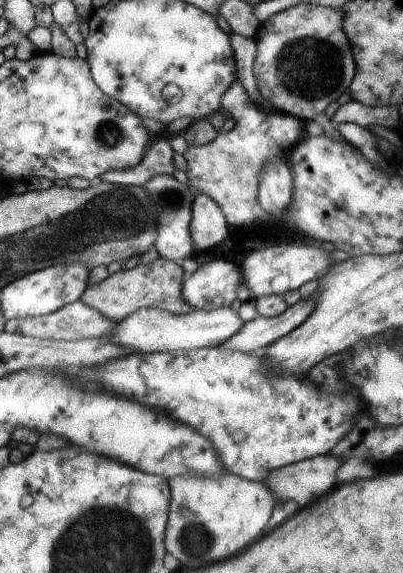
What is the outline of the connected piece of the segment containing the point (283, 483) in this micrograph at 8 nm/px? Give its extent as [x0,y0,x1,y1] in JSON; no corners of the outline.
[265,454,344,507]

